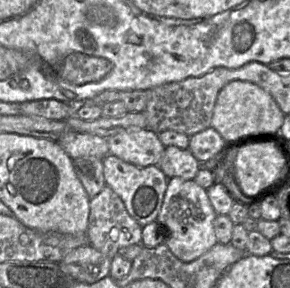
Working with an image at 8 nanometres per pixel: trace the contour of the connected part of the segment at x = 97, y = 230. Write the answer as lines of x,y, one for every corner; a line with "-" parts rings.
105,185
99,194
90,199
89,244
110,259
121,248
141,244
142,229
109,186

